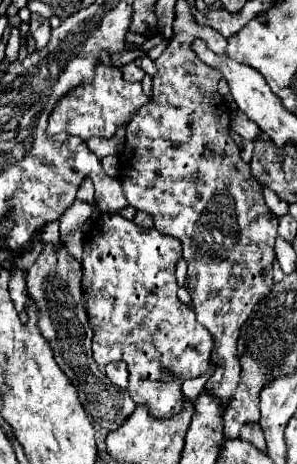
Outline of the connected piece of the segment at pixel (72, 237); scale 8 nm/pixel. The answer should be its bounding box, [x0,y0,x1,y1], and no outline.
[59,201,99,261]

